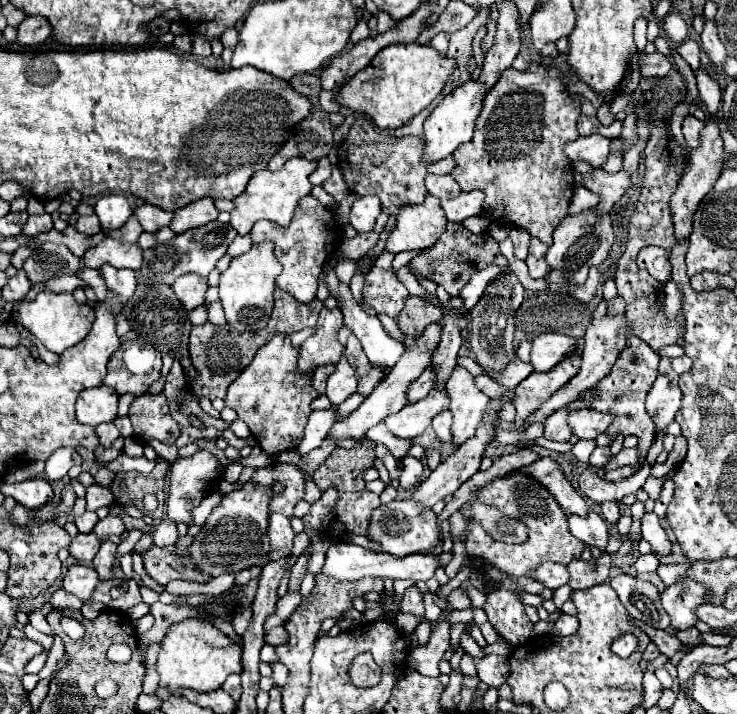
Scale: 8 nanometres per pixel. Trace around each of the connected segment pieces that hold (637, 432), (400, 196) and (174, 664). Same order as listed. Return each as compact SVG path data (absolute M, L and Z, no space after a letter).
M628 334L628 346L624 348L624 352L618 356L616 364L612 366L612 372L598 384L598 400L592 404L594 410L604 410L604 412L612 412L614 414L614 422L610 424L608 432L614 436L618 432L622 432L624 436L628 434L634 434L638 438L638 465L637 466L625 466L605 474L605 479L608 481L617 481L620 478L626 478L626 476L632 476L642 466L647 458L648 450L654 442L654 422L650 420L650 416L646 414L646 408L644 408L644 400L646 400L646 394L648 390L652 388L654 384L654 376L656 376L656 368L658 368L658 362L660 362L660 356L646 344L642 342L640 338L636 338L634 334Z
M360 118L348 138L338 148L338 154L342 154L342 174L348 184L348 188L354 194L366 196L378 196L382 202L382 210L388 214L398 214L402 204L422 204L426 198L426 186L424 178L432 172L436 174L450 174L454 170L454 156L440 160L438 164L422 164L422 148L424 138L406 136L406 138L388 138L380 136L378 142L368 142L368 130L372 130L372 122L366 118Z
M186 618L178 624L172 624L160 646L162 646L158 654L160 686L168 686L174 696L178 696L180 688L192 688L198 692L218 690L230 674L242 672L240 636L232 640L212 624L198 618Z

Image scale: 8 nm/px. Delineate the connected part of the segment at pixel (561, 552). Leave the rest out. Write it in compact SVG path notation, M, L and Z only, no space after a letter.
M512 472L508 476L502 476L502 478L494 480L492 484L488 484L486 488L482 488L478 492L478 500L474 500L474 502L494 504L506 516L520 518L528 526L530 538L528 538L526 544L504 544L504 542L492 540L482 530L480 524L476 524L476 522L470 524L470 532L468 532L468 540L466 540L466 550L468 550L470 558L494 564L502 572L510 574L512 578L518 578L518 576L528 576L530 578L530 572L546 560L568 564L568 562L580 558L580 554L586 546L584 542L580 542L578 538L574 538L568 532L566 512L558 506L558 502L550 496L550 492L546 488L542 488L538 482L534 482L532 478L528 478L526 474L522 474L522 472Z

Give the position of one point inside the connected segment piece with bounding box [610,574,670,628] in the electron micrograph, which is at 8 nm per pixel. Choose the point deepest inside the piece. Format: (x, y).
(642, 599)

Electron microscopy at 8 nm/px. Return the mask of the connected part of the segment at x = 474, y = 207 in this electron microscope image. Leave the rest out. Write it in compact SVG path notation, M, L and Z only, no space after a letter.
M480 190L462 192L458 198L442 200L442 208L446 212L446 218L452 222L462 222L470 216L482 214L482 204L484 204L484 196Z

